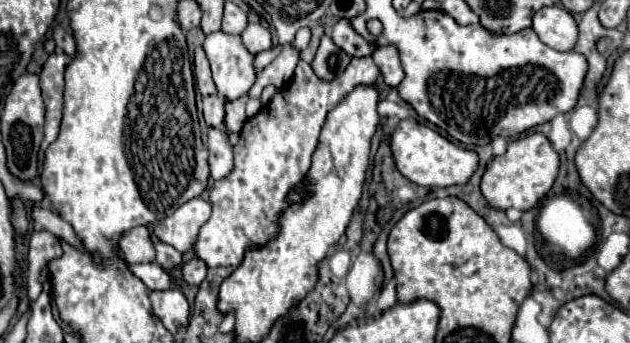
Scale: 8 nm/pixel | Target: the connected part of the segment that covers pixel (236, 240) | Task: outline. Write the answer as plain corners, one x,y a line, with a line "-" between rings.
371,56
353,58
345,74
331,82
319,80
311,66
299,60
293,78
275,92
271,102
263,106
259,114
245,122
239,144
233,148
233,170
211,184
209,202
213,214
209,222
201,226
191,248
193,254
209,268
237,268
247,250
263,248
275,240
279,234
279,218
289,208
289,192
305,184
327,112
357,84
373,84
377,76
379,68

